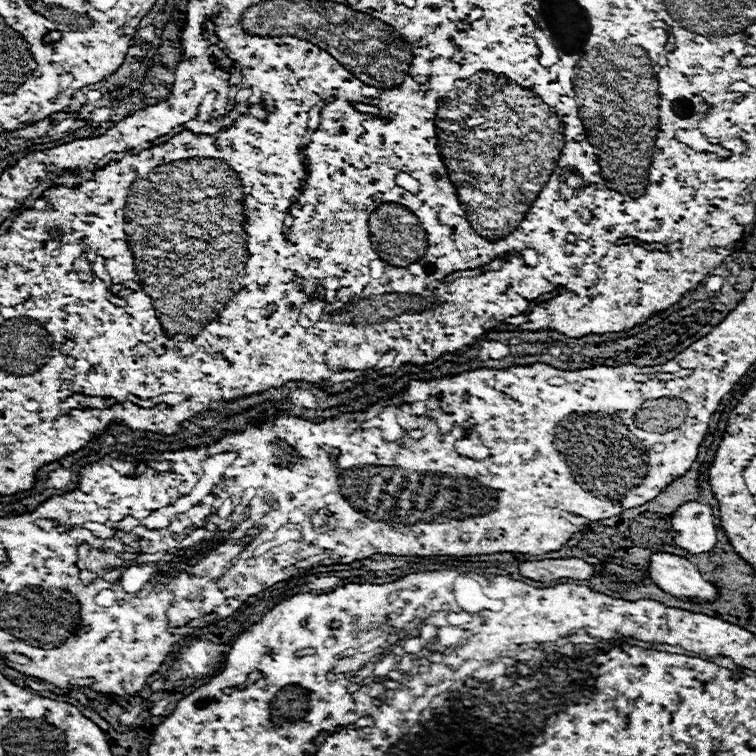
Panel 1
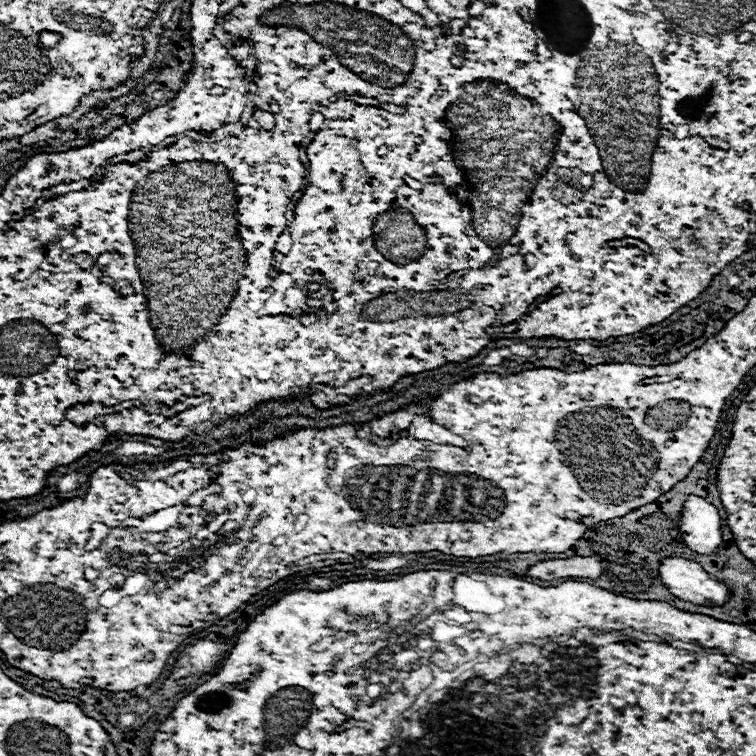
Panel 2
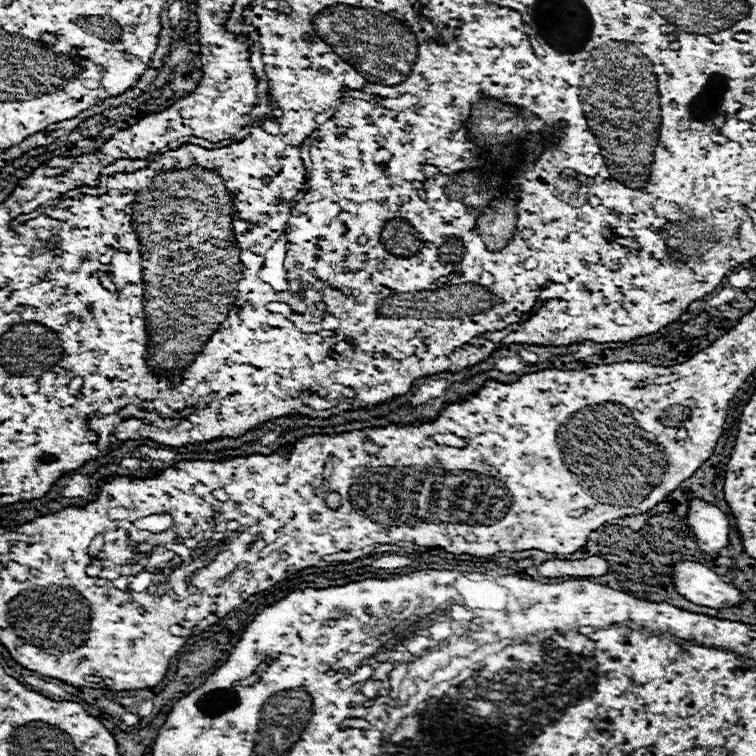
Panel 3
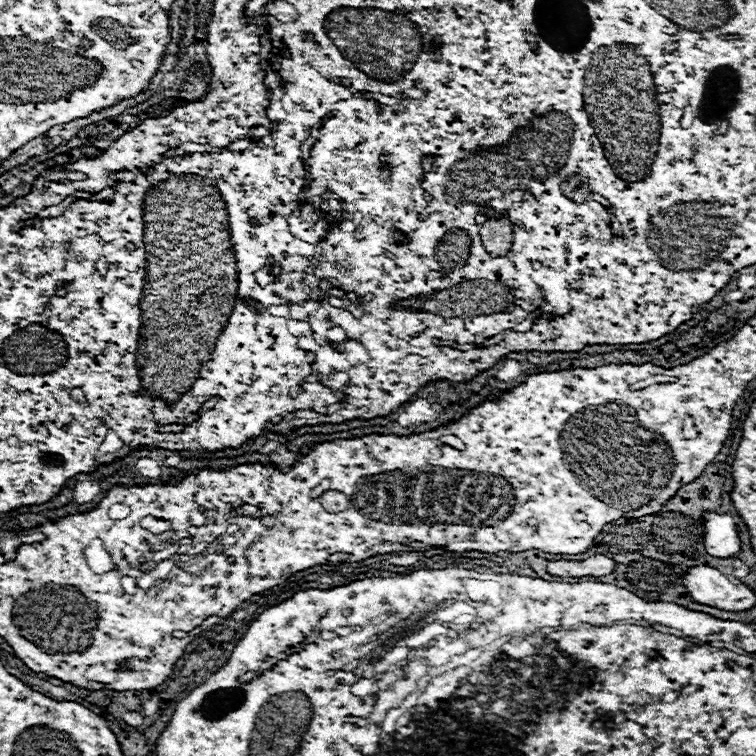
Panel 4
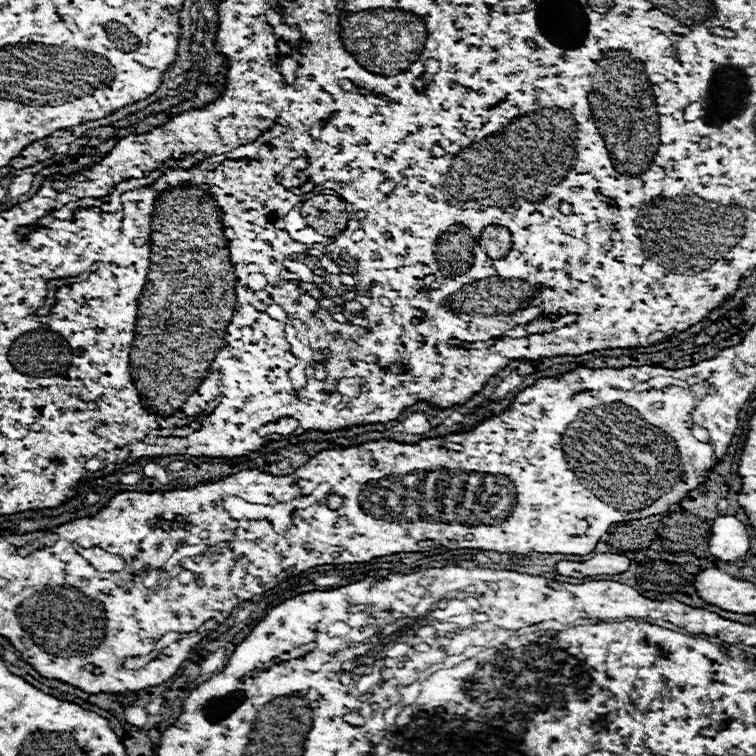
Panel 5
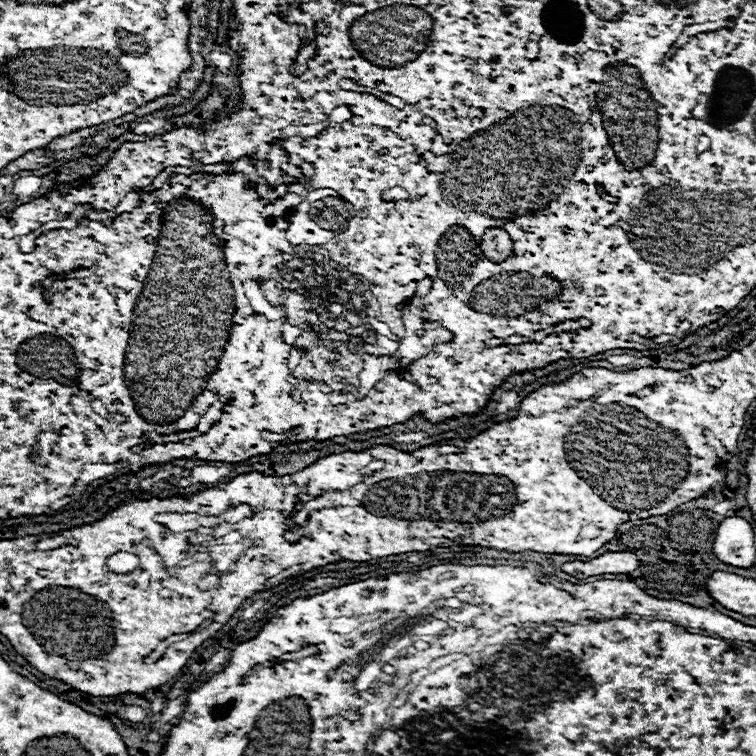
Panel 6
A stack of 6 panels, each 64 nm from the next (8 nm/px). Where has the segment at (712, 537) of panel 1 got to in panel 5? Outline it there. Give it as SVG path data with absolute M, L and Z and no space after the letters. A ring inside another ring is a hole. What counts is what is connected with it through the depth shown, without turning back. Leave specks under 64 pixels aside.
M718 516L710 532L708 550L722 562L736 562L750 550L746 526L736 516Z

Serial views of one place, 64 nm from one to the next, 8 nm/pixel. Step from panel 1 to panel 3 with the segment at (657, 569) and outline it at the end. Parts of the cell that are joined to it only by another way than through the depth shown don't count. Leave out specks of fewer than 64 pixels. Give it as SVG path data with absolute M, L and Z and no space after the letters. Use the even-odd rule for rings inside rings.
M674 562L672 582L678 594L698 606L730 608L744 600L740 590L698 562Z

